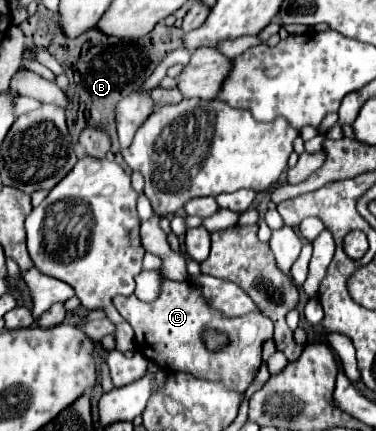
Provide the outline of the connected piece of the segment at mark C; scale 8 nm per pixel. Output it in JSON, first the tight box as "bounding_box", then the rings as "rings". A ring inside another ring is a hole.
{"bounding_box":[113,282,273,392],"rings":[[[161,282],[161,294],[153,302],[143,302],[135,294],[113,298],[113,306],[135,330],[137,350],[151,362],[155,362],[165,372],[187,372],[195,378],[223,378],[225,386],[245,392],[247,386],[259,372],[261,366],[261,346],[273,338],[273,322],[257,312],[245,318],[221,318],[205,306],[205,298],[191,282]],[[217,330],[229,338],[229,346],[219,350],[209,350],[205,346],[205,332]]]}

